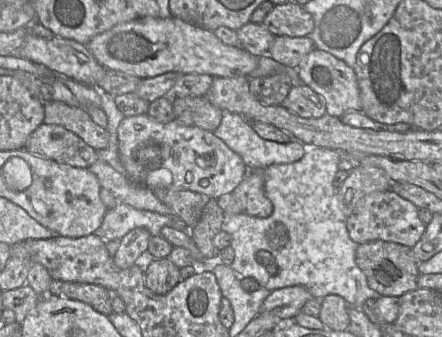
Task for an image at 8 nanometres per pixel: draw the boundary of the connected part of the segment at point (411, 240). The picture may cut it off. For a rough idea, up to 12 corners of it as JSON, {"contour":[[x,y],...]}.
{"contour":[[392,189],[356,203],[347,230],[358,245],[413,248],[426,230],[417,206]]}

